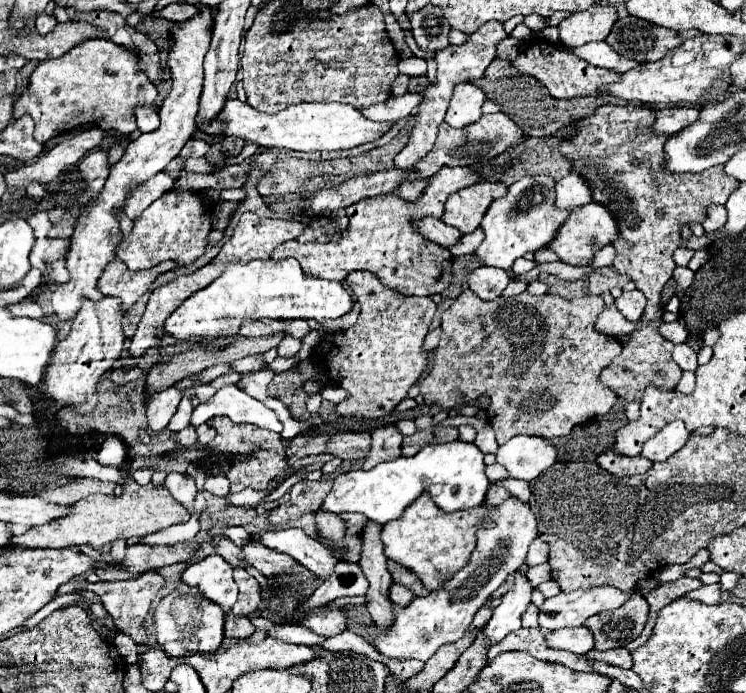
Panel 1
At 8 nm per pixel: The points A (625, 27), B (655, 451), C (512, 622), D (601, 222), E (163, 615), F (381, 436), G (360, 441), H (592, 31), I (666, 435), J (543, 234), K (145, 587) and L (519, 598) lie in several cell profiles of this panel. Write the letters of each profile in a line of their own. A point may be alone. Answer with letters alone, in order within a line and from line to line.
A
B I
C L
D
E
F
G
H
J
K

